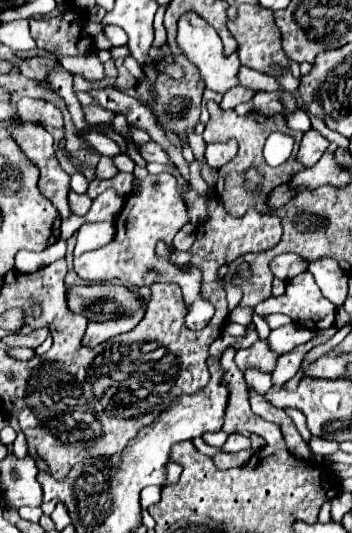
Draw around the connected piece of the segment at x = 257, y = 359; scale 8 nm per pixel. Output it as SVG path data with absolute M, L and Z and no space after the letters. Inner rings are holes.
M257 341L255 345L237 351L235 355L235 363L239 365L239 369L247 369L247 367L259 367L261 371L273 371L277 365L279 355L275 351L269 349L267 341Z

